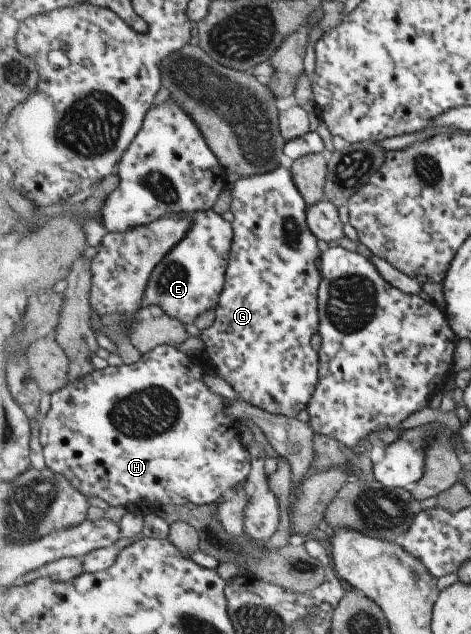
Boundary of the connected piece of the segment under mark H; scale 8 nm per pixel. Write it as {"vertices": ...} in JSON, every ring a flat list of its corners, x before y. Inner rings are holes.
{"vertices":[[161,345,151,350,151,352,142,355,135,363,95,369,93,372,89,372,85,378,69,382,65,388,51,395,51,406,43,419,39,442,43,448,45,465,53,470,53,472,57,472,57,474,67,478,87,498,91,496,102,498,111,507,119,506,119,508,128,508,132,511,141,502,146,504,151,513,154,513,155,511,159,511,161,506,165,504,177,506,192,502,196,506,201,506,217,502,221,496,226,497,237,484,241,484,243,480,247,480,250,476,252,469,251,454,249,454,249,450,242,441,240,433,241,422,237,418,231,418,225,412,229,399,215,394,205,384,203,374,206,374,208,371,203,363,203,359,189,356,181,352,181,350,177,350,174,346]]}

